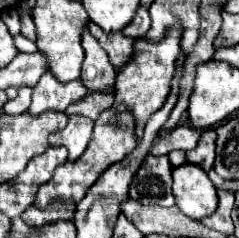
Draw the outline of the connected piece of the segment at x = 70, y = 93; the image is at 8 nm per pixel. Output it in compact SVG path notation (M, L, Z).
M44 73L38 85L32 89L32 105L28 115L42 115L44 111L66 111L66 107L82 99L86 87L80 79L72 83L60 83L52 73Z

